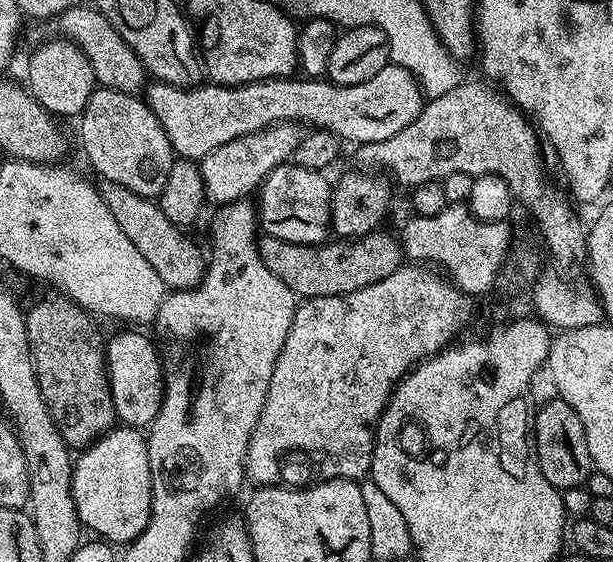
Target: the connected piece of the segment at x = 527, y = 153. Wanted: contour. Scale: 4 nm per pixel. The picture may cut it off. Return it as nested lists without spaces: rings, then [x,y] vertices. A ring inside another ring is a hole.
[[[472,80],[469,82],[462,82],[458,86],[454,86],[454,90],[450,90],[447,94],[442,94],[441,96],[433,96],[431,99],[425,103],[423,110],[418,114],[418,118],[414,118],[414,122],[410,122],[410,126],[406,126],[406,130],[398,130],[398,134],[394,134],[394,138],[386,138],[382,142],[374,142],[373,144],[362,144],[355,149],[356,160],[361,169],[367,170],[369,173],[376,174],[383,170],[397,185],[405,184],[408,190],[413,190],[419,187],[420,184],[424,183],[434,183],[436,181],[442,182],[450,174],[470,174],[472,177],[485,176],[486,174],[494,174],[495,176],[500,176],[506,182],[506,186],[510,186],[513,197],[517,201],[520,200],[525,204],[526,207],[532,211],[532,216],[536,219],[536,224],[540,227],[540,232],[544,235],[544,240],[548,243],[548,248],[552,251],[552,256],[556,259],[556,264],[560,268],[572,268],[576,264],[576,259],[581,259],[582,253],[586,248],[586,236],[582,231],[580,232],[580,224],[576,221],[576,212],[571,208],[573,205],[570,203],[569,197],[565,195],[563,191],[560,192],[551,184],[550,181],[544,177],[544,168],[540,165],[540,144],[542,148],[542,140],[538,135],[538,129],[507,96],[504,95],[503,91],[497,90],[491,83],[483,82],[484,84],[479,84],[478,81]]]

